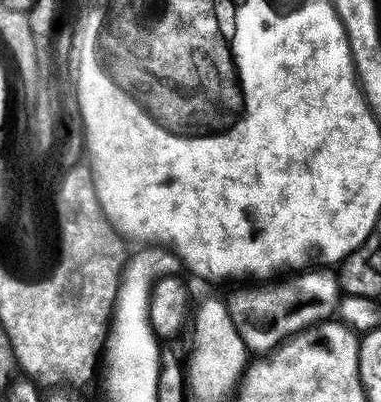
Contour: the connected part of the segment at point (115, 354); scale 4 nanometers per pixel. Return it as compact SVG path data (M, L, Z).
M145 247L138 257L128 259L121 274L107 340L104 343L103 377L161 377L162 342L151 323L151 295L157 282L182 272L181 258L164 247Z

